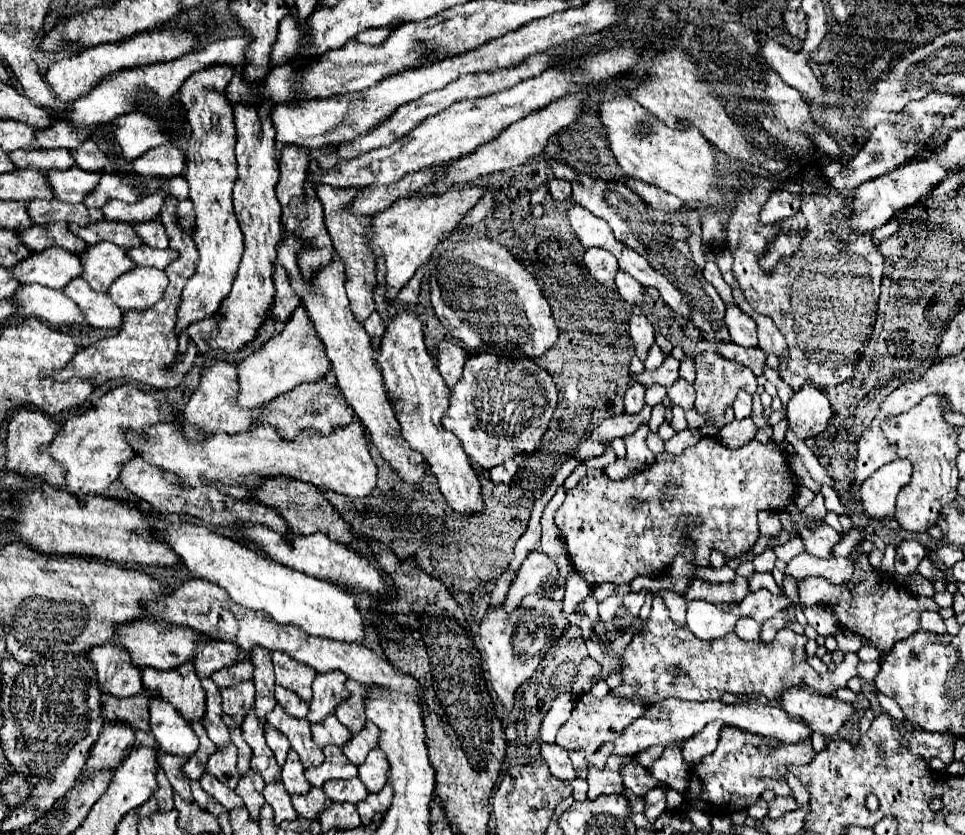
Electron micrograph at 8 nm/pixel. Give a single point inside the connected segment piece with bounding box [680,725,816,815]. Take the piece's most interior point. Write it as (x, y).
(731, 779)

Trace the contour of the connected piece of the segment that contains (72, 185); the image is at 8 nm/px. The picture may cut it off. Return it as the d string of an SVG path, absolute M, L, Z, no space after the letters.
M70 167L66 171L44 171L44 177L52 187L54 199L64 203L82 203L86 191L96 187L100 173L88 173L78 167Z

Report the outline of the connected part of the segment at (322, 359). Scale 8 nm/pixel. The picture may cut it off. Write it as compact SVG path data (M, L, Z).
M298 307L292 317L288 319L282 333L274 335L268 343L262 345L262 349L254 351L250 357L242 359L236 365L238 371L238 405L242 409L254 409L260 407L278 395L292 391L300 383L316 381L326 375L330 369L328 357L324 353L324 347L320 345L320 339L316 335L316 329L312 327L312 321L308 319L304 307Z

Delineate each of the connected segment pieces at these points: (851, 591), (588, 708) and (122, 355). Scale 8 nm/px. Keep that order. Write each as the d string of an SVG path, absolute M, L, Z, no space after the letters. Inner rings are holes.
M862 555L854 567L856 569L854 569L852 579L844 585L832 585L822 577L806 577L804 581L800 581L798 583L800 605L802 607L810 607L816 603L830 605L842 627L858 633L870 645L882 651L882 657L880 657L882 661L896 641L920 629L922 611L938 611L940 607L930 597L920 597L902 589L900 585L896 585L894 579L880 579L880 573L870 567L870 563L866 561L866 555Z
M584 693L576 699L570 719L560 727L556 735L556 743L568 751L572 759L572 767L576 769L578 777L586 779L586 767L588 767L586 757L592 755L602 743L614 741L634 719L644 715L646 707L648 705L640 703L640 699L624 699L624 697L614 697L614 695L596 699L590 693Z
M166 197L166 209L160 215L160 221L170 237L170 249L176 249L180 253L178 259L166 267L166 275L168 275L170 283L164 291L164 297L156 305L152 305L150 311L142 311L138 317L124 317L124 323L116 335L104 337L102 341L96 341L94 345L80 349L62 371L56 371L56 375L54 375L56 379L66 381L70 377L80 377L80 379L94 379L96 383L106 383L108 379L132 377L138 383L146 383L156 389L172 389L188 373L188 369L192 367L192 363L196 359L198 347L196 347L196 343L188 345L186 355L180 357L178 333L176 333L176 311L180 307L182 289L196 271L198 251L196 251L196 243L194 243L192 235L188 235L186 229L178 223L176 205L178 205L176 197Z

